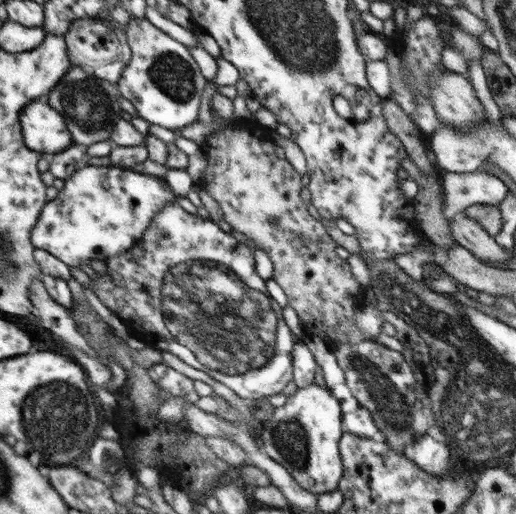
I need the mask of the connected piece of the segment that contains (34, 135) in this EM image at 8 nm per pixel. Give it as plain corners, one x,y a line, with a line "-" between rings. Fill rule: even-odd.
45,99
29,101
19,113
19,122
21,123
22,139
24,139
26,147
32,151
53,155
75,145
72,141
72,135
68,131
70,125
67,124
63,115
50,107
50,104

